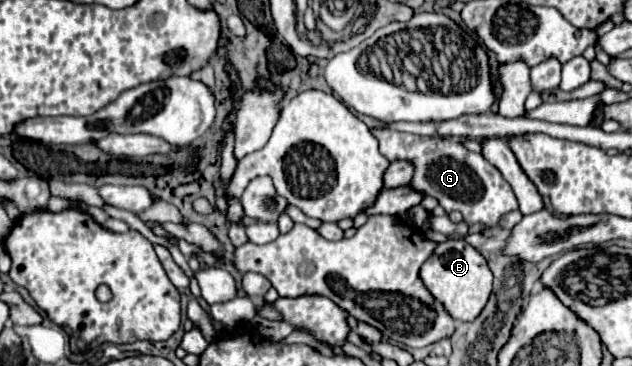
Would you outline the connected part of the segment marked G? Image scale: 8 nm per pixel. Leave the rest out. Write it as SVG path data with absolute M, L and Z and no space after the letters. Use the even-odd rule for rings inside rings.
M372 129L372 133L378 137L380 151L388 161L408 159L414 163L416 171L410 181L414 189L430 197L436 197L438 203L446 209L446 213L454 209L460 211L468 225L484 223L494 227L498 225L502 215L518 209L516 195L510 189L508 181L502 177L502 173L480 153L468 151L462 143L440 137L420 137L412 133L400 133L394 129Z

